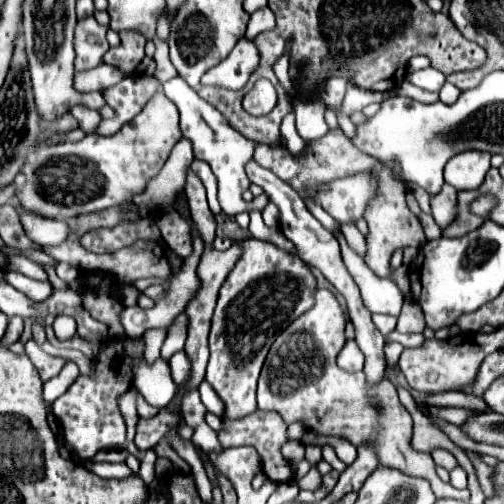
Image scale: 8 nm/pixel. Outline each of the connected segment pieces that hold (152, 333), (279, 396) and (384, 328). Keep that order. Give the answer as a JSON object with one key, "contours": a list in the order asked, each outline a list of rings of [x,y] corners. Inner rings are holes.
{"contours":[[[[149,329],[144,334],[146,342],[146,349],[144,357],[149,364],[152,364],[157,358],[160,357],[161,346],[166,338],[166,329]]],[[[329,290],[315,292],[315,304],[301,314],[289,328],[285,328],[273,342],[261,370],[257,404],[259,410],[273,410],[283,416],[287,424],[303,422],[315,434],[345,436],[353,446],[371,444],[377,452],[379,466],[397,468],[407,476],[425,478],[437,498],[467,500],[469,490],[457,490],[435,474],[431,454],[415,452],[409,446],[413,421],[410,413],[397,398],[397,390],[389,380],[367,384],[365,374],[347,374],[335,366],[335,356],[345,344],[345,314]],[[365,390],[379,410],[365,410]]],[[[373,314],[373,324],[379,328],[379,332],[383,336],[387,336],[391,330],[395,330],[397,326],[397,316],[389,316],[389,314]]]]}

